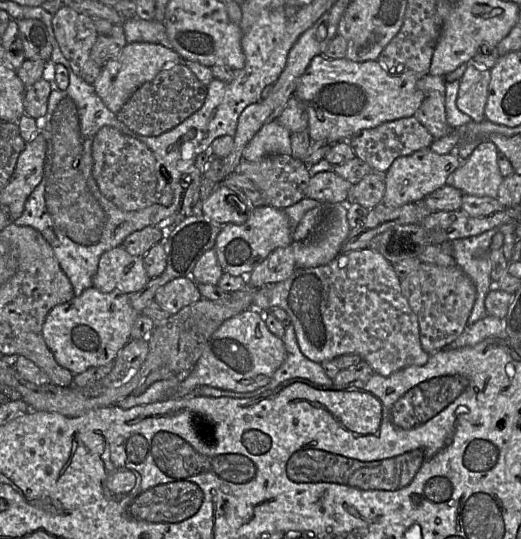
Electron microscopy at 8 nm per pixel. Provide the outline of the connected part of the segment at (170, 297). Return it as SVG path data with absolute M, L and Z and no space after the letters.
M179 277L160 287L154 296L160 307L174 315L182 308L202 299L196 282L192 278Z

